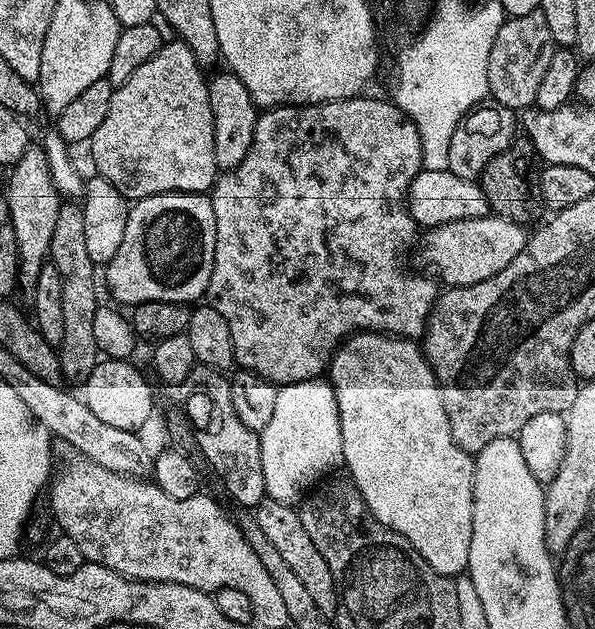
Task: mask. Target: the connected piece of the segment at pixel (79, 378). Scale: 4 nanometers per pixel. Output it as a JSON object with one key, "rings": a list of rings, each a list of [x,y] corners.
{"rings":[[[63,202],[56,213],[56,225],[52,228],[52,245],[50,246],[49,262],[56,265],[56,270],[60,272],[60,290],[64,296],[64,337],[60,337],[60,341],[56,344],[56,350],[60,357],[60,365],[62,366],[62,378],[74,383],[81,384],[92,373],[92,369],[100,361],[100,352],[96,345],[96,337],[94,335],[94,326],[92,321],[96,317],[96,309],[100,305],[98,299],[98,287],[100,291],[100,279],[94,276],[96,265],[92,261],[92,257],[88,257],[88,248],[84,241],[84,217],[82,216],[82,208],[77,202]]]}

